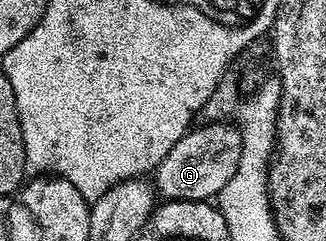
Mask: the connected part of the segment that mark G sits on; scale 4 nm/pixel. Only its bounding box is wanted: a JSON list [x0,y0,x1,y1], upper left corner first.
[154,120,242,202]

